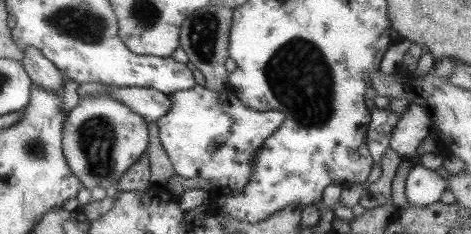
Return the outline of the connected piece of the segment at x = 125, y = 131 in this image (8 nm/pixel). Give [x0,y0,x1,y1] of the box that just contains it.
[61,92,148,190]

